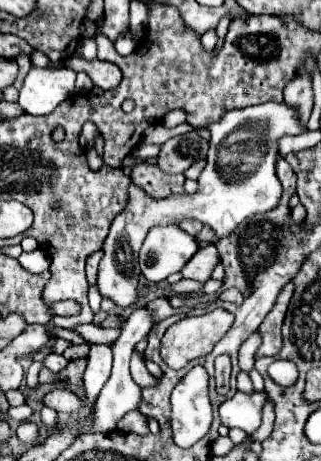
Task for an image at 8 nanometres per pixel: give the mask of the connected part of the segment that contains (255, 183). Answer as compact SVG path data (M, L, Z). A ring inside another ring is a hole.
M261 103L245 109L233 109L225 113L217 123L205 127L211 133L207 165L200 174L198 190L195 195L175 195L167 199L145 197L137 185L129 189L129 205L123 213L113 219L111 231L103 245L103 259L99 263L99 275L109 275L111 283L117 283L117 277L125 277L127 283L135 285L135 301L139 295L139 249L153 225L175 225L183 219L197 219L215 229L219 237L229 235L237 225L257 213L271 211L281 199L281 183L273 173L273 165L279 155L279 139L285 135L299 135L305 131L297 111L285 103ZM237 129L249 129L247 141L231 141Z

